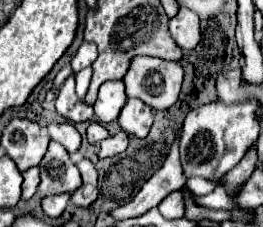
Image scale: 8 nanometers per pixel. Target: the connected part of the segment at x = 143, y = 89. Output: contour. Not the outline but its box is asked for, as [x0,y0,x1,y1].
[123,56,183,110]

